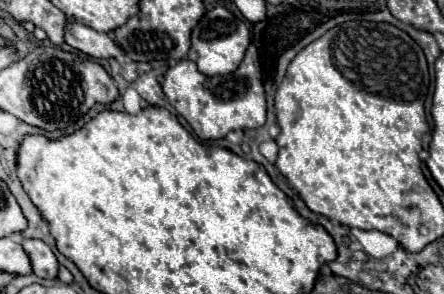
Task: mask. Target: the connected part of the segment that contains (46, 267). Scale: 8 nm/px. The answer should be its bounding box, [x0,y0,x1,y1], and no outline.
[20,238,58,278]

